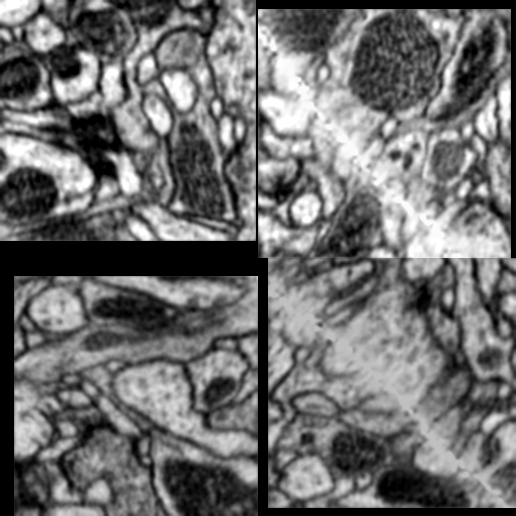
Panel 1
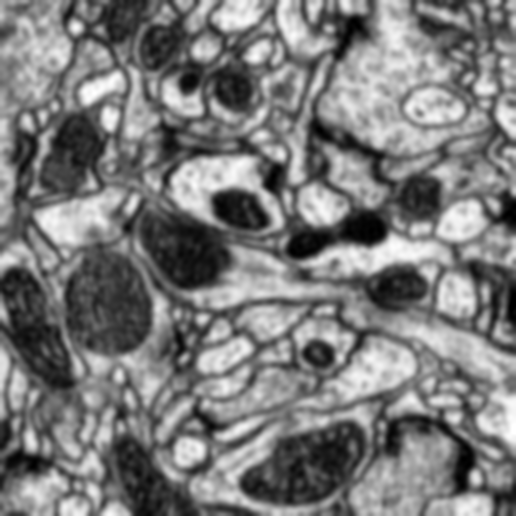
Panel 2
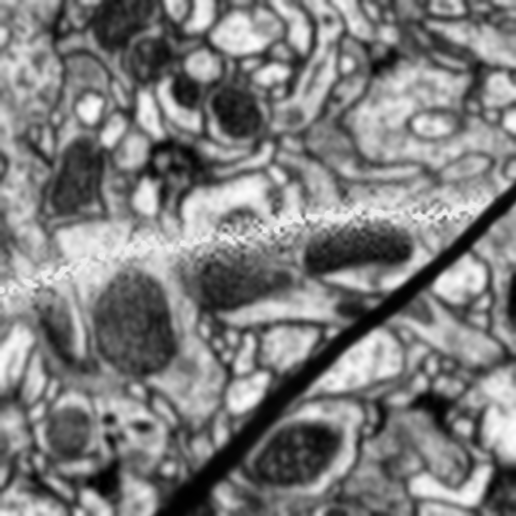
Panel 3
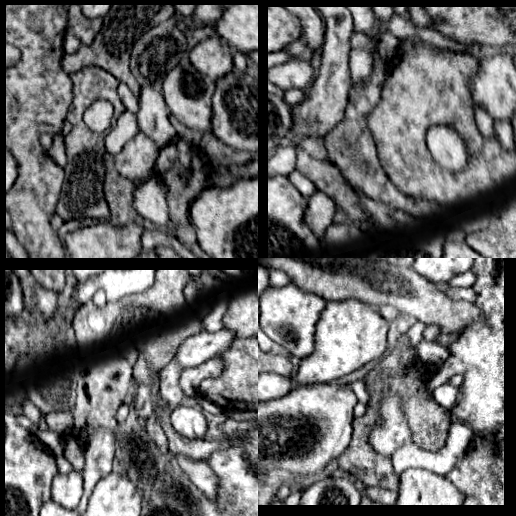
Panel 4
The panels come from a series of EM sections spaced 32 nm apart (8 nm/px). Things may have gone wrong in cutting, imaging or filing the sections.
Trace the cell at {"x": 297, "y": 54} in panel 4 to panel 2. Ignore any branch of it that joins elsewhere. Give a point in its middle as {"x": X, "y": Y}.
{"x": 267, "y": 27}

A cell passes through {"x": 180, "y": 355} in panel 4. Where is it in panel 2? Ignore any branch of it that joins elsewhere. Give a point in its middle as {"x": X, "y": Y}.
{"x": 222, "y": 357}

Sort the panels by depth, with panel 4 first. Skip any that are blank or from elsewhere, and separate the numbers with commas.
4, 3, 1, 2

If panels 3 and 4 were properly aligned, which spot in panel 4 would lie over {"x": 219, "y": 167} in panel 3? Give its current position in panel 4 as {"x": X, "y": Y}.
{"x": 229, "y": 171}

